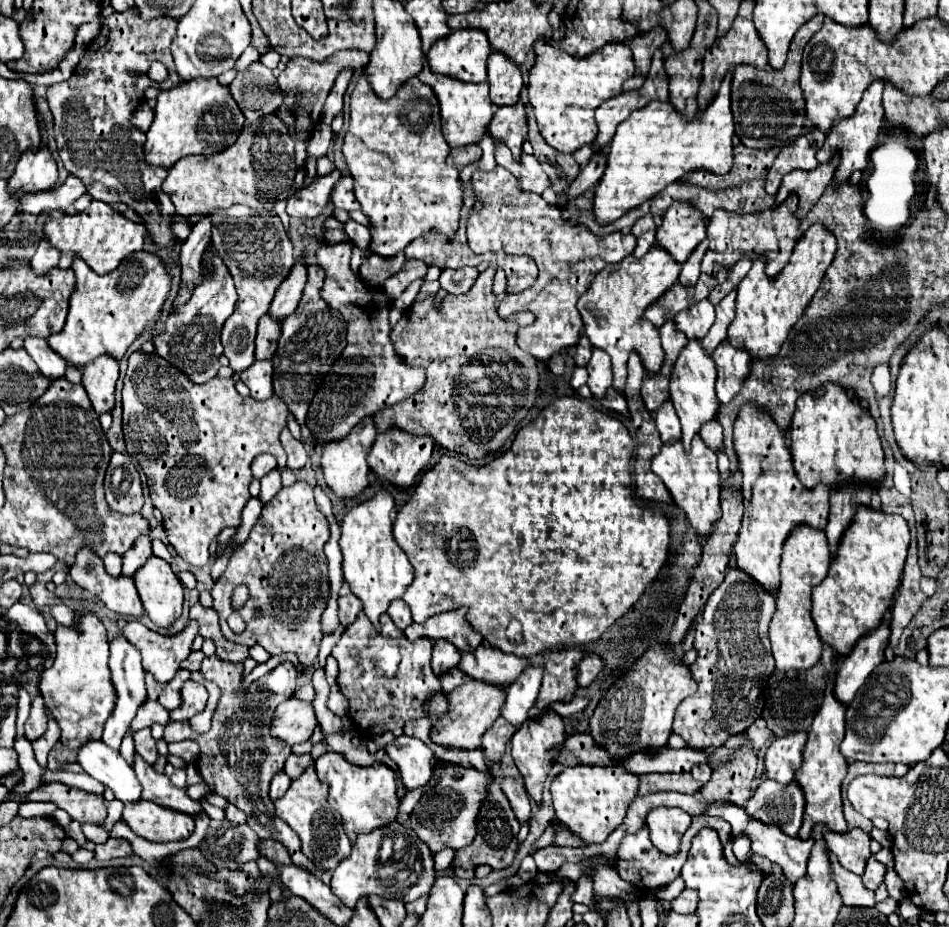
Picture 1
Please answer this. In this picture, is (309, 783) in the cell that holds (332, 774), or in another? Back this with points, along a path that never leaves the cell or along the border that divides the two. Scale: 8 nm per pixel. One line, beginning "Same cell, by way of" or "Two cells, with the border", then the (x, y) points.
Two cells, with the border (313, 764), (318, 777), (329, 785), (328, 803), (337, 812), (340, 812), (344, 831), (353, 844)

